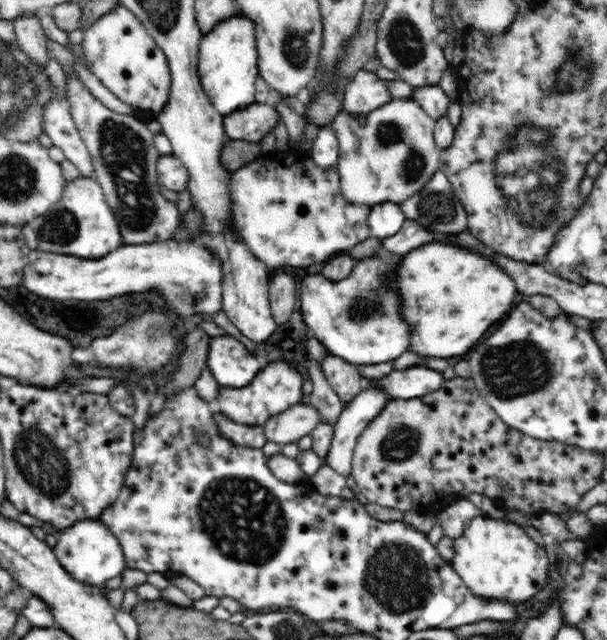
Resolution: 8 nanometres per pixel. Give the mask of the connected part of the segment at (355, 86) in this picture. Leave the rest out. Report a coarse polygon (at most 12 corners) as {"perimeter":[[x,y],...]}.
{"perimeter":[[358,71],[345,86],[342,111],[368,114],[392,100],[386,80]]}

